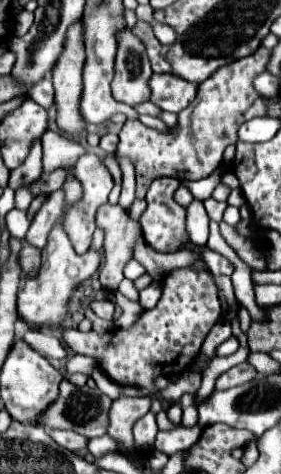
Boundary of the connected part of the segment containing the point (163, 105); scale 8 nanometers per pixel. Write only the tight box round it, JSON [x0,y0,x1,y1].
[148,74,196,114]

